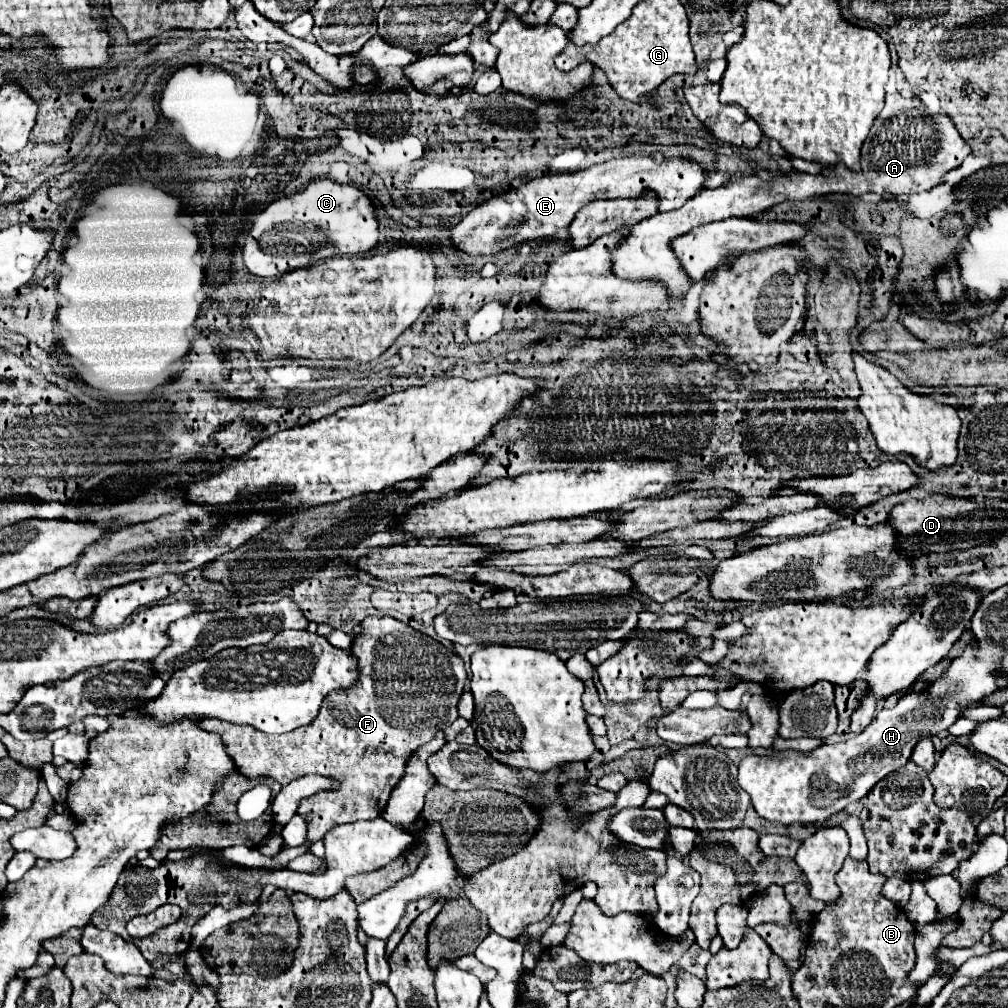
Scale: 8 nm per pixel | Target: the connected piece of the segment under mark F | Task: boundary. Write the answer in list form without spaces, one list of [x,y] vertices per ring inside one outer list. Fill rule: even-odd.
[[[367,617],[361,621],[361,625],[363,631],[355,637],[351,647],[351,651],[363,663],[361,681],[357,681],[349,691],[333,691],[333,695],[321,705],[321,711],[313,723],[283,735],[267,735],[263,731],[257,731],[255,727],[227,723],[221,719],[201,721],[203,729],[217,731],[221,733],[221,737],[225,737],[227,751],[237,763],[237,771],[249,779],[271,777],[281,785],[289,785],[293,779],[299,779],[307,773],[319,773],[337,785],[337,789],[319,791],[317,797],[301,801],[299,813],[313,815],[313,819],[309,819],[307,835],[311,843],[321,841],[323,835],[335,825],[379,817],[393,787],[405,775],[409,757],[459,717],[457,703],[467,681],[463,659],[459,655],[393,617]]]

